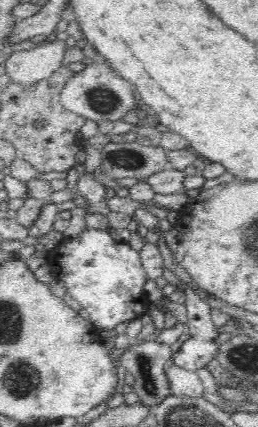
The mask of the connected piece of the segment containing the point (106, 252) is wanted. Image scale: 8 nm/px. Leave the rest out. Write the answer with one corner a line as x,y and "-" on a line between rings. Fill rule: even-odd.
86,227
69,238
64,237
48,253
49,267
54,279
67,288
77,301
88,322
99,332
114,330
124,322
141,317
147,308
143,297
147,274
140,255
127,241
117,241
112,229

